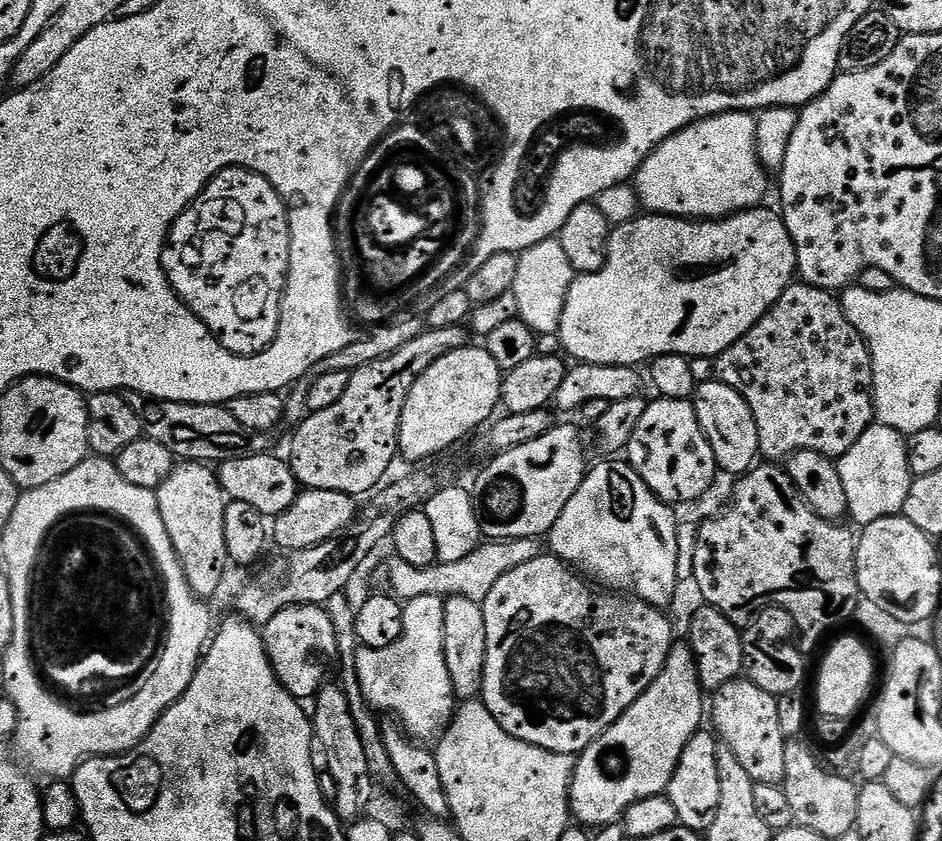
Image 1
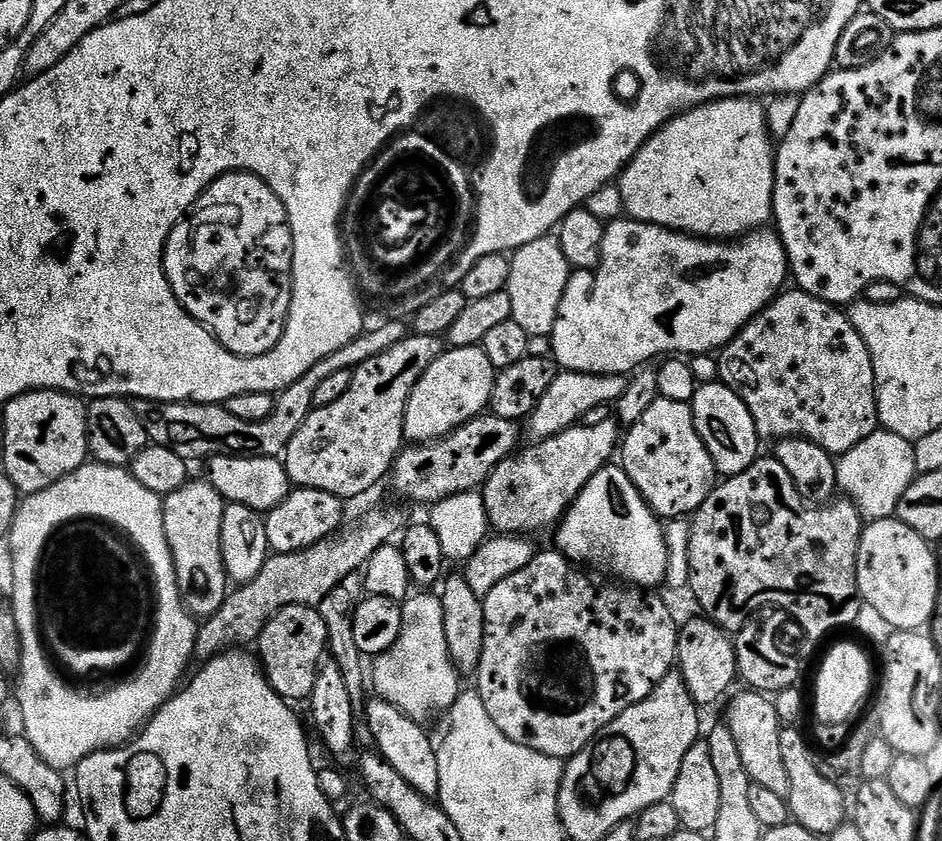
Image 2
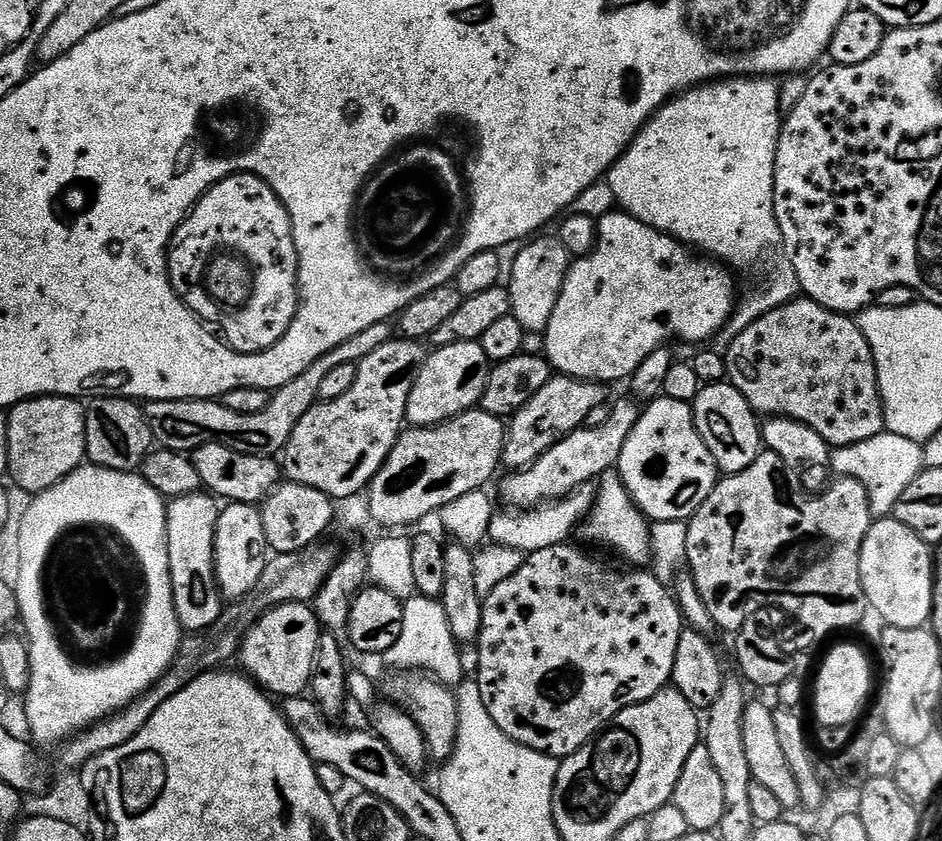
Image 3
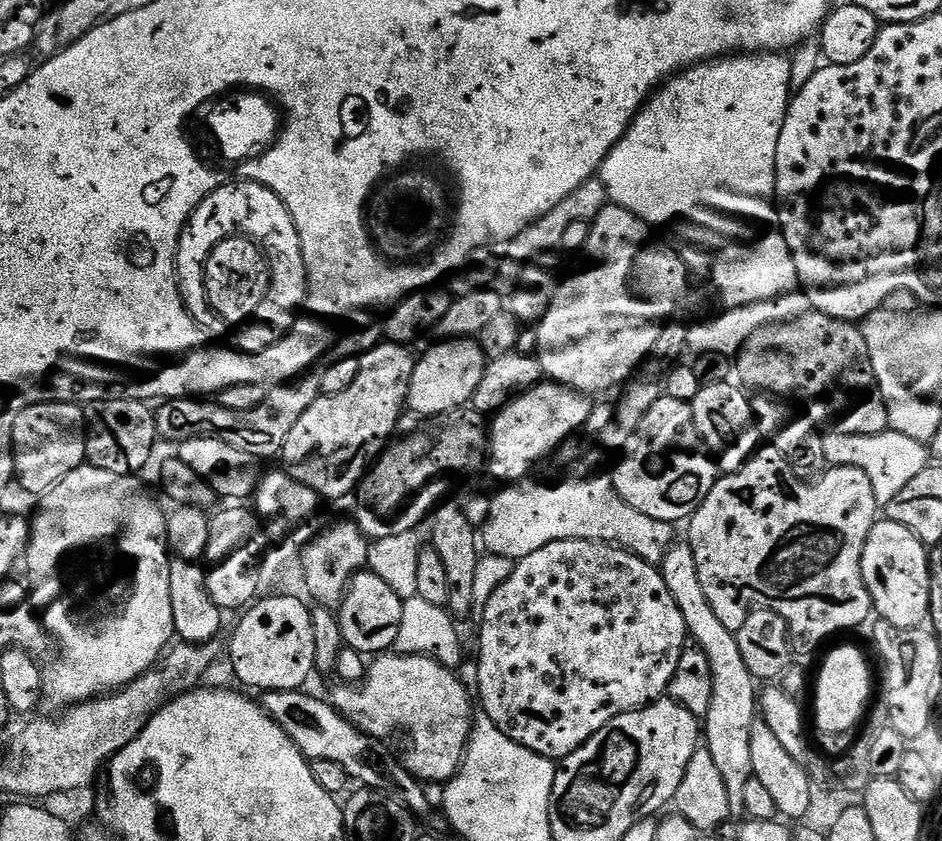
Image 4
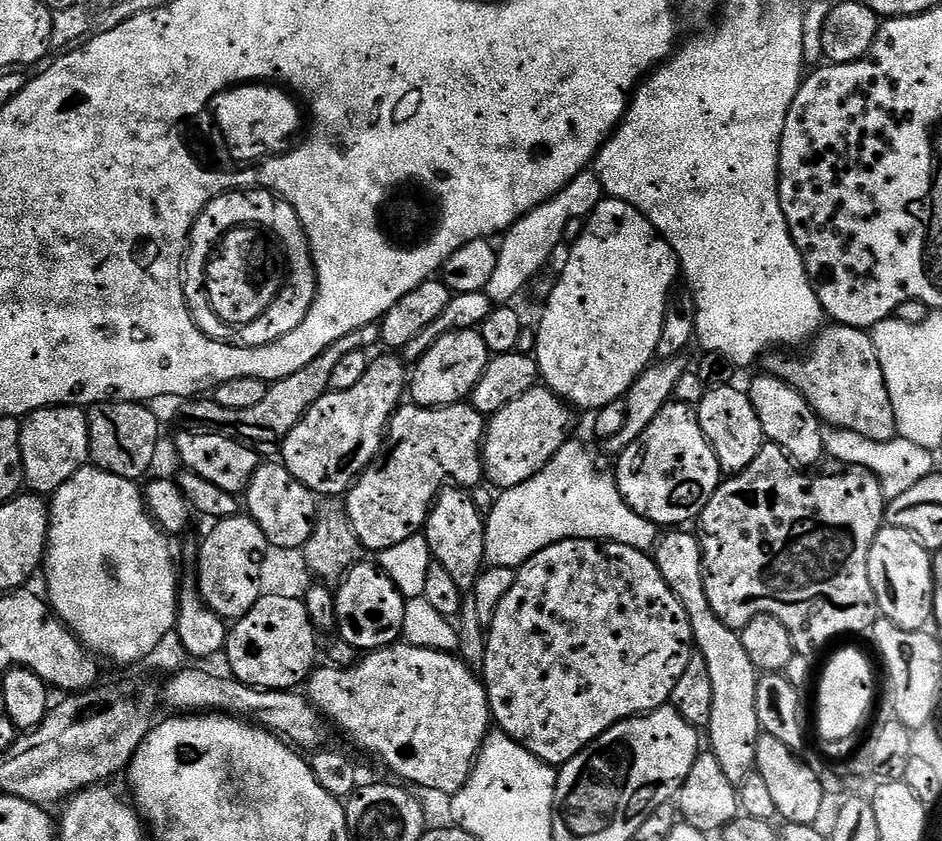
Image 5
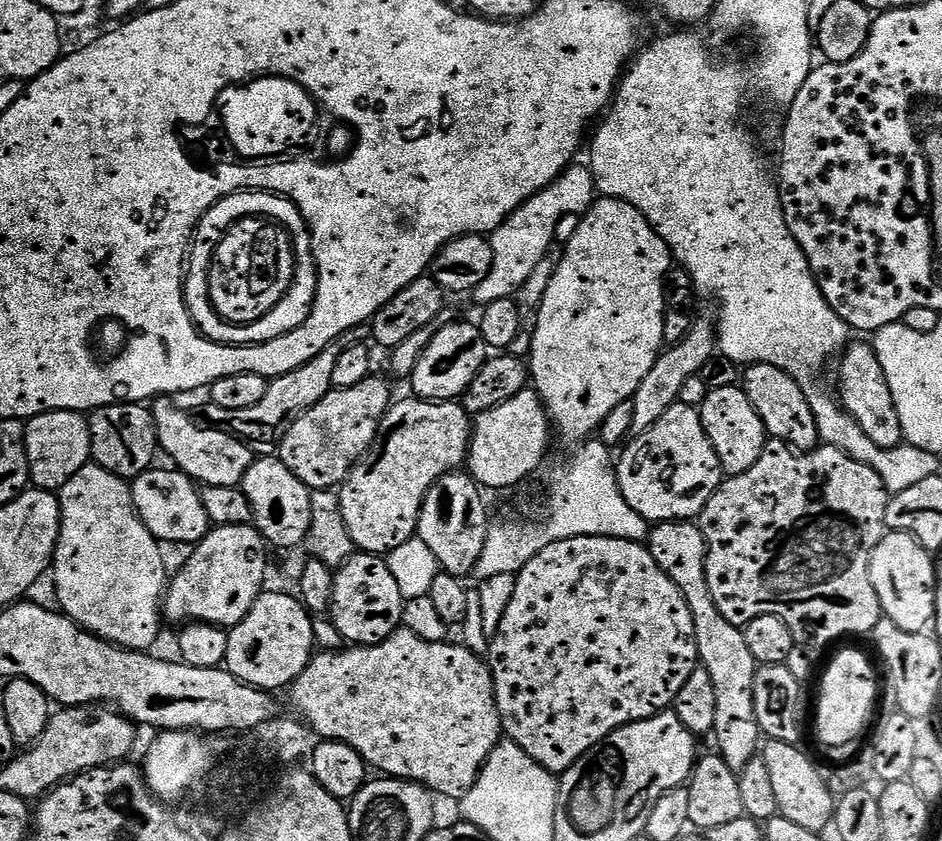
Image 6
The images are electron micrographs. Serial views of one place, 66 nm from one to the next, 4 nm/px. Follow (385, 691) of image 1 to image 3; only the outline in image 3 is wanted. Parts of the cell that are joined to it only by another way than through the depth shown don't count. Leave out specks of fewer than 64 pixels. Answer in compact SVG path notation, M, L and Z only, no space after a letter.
M417 594L403 601L403 605L402 634L398 634L398 642L394 642L394 646L382 654L382 660L396 668L392 670L423 670L434 674L441 684L459 684L466 676L464 660L460 657L462 648L454 634L450 634L450 622L446 622L446 610L440 601Z

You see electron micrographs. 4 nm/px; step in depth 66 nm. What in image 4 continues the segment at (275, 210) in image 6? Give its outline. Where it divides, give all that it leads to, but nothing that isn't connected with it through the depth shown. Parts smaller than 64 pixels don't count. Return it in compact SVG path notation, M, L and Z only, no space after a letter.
M240 178L237 184L226 183L216 186L192 212L192 219L185 227L182 243L176 251L176 279L180 288L194 286L194 264L202 244L215 249L218 242L225 238L240 236L247 241L263 245L264 252L269 252L273 263L269 288L244 318L232 320L232 330L227 337L239 351L257 353L276 344L295 329L308 298L308 271L302 258L302 242L298 238L294 218L288 213L278 194L251 178Z

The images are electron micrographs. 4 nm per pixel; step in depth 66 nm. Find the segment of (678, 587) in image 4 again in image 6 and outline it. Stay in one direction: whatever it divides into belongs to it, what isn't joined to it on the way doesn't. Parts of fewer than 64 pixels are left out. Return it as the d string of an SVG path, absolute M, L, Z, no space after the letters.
M665 520L657 523L649 531L646 547L648 553L654 558L654 562L662 566L666 578L670 578L670 582L678 586L682 598L686 598L686 606L690 606L690 614L694 618L696 645L700 651L699 663L714 681L714 698L718 702L718 707L714 710L714 726L711 735L716 736L716 744L720 747L717 748L718 755L724 759L726 766L730 766L730 770L739 773L751 760L757 759L762 748L762 733L754 710L754 678L758 667L754 654L750 654L749 648L746 647L743 631L735 628L730 622L726 622L726 618L722 618L722 610L718 610L718 606L714 606L714 598L710 598L710 586L706 582L708 547L699 523L687 520Z

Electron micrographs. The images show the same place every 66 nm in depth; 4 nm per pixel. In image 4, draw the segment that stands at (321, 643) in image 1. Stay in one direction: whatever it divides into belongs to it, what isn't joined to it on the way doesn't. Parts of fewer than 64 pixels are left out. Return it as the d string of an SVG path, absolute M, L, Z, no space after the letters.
M265 595L257 599L243 613L244 616L236 624L232 632L232 645L229 643L226 648L227 655L232 655L232 672L245 684L243 687L260 688L261 693L265 692L294 692L305 687L304 684L311 676L314 676L316 663L314 662L314 626L312 625L312 608L294 597Z

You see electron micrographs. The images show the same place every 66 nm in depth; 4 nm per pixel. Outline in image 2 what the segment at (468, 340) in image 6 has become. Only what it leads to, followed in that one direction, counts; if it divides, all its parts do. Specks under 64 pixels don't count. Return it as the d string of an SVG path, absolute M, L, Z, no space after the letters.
M483 347L448 348L418 378L414 390L408 395L404 415L404 439L413 445L441 440L458 426L481 415L491 405L492 387L497 369L486 358Z

